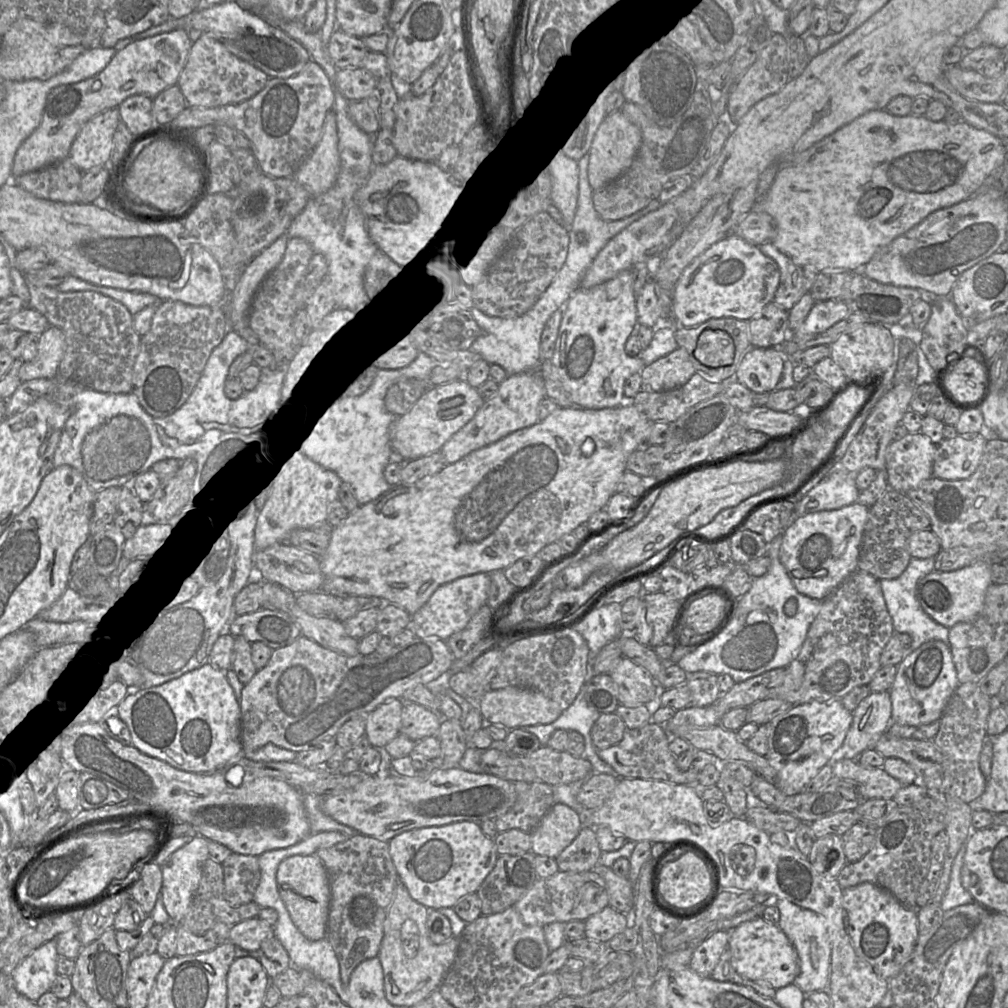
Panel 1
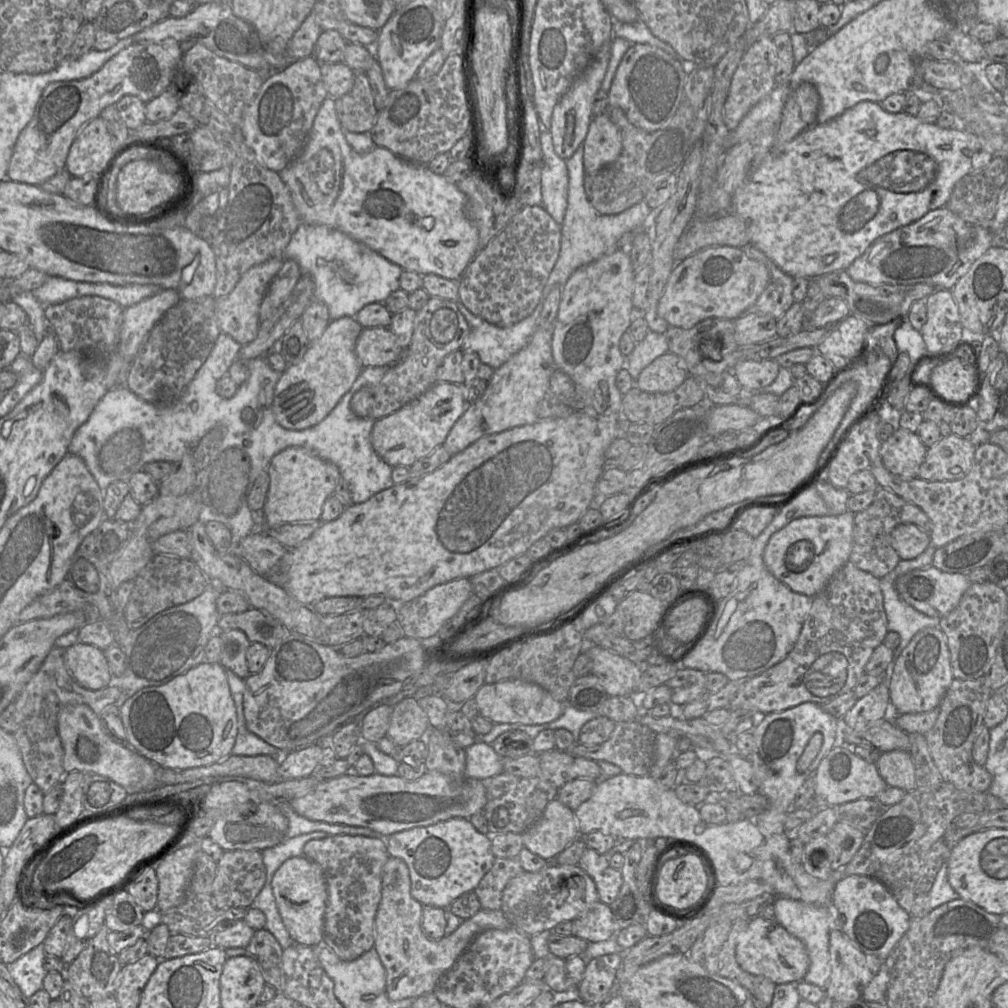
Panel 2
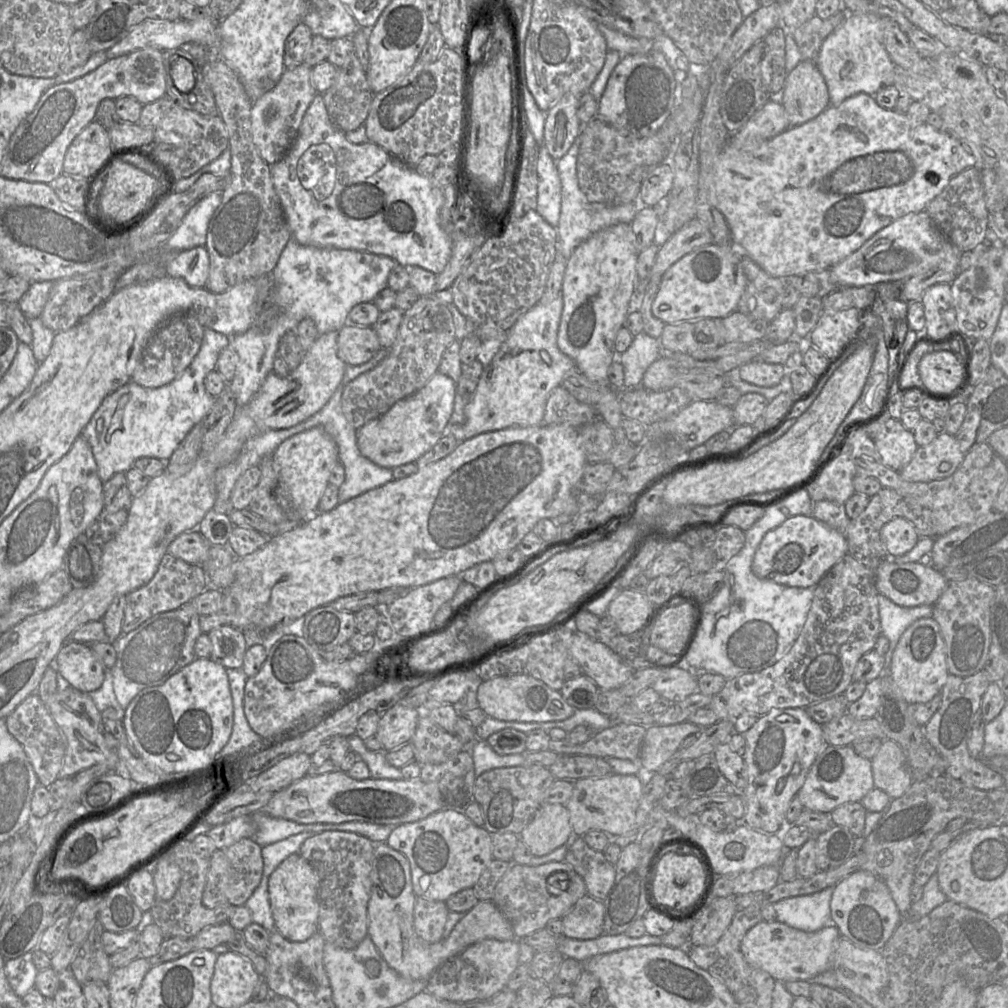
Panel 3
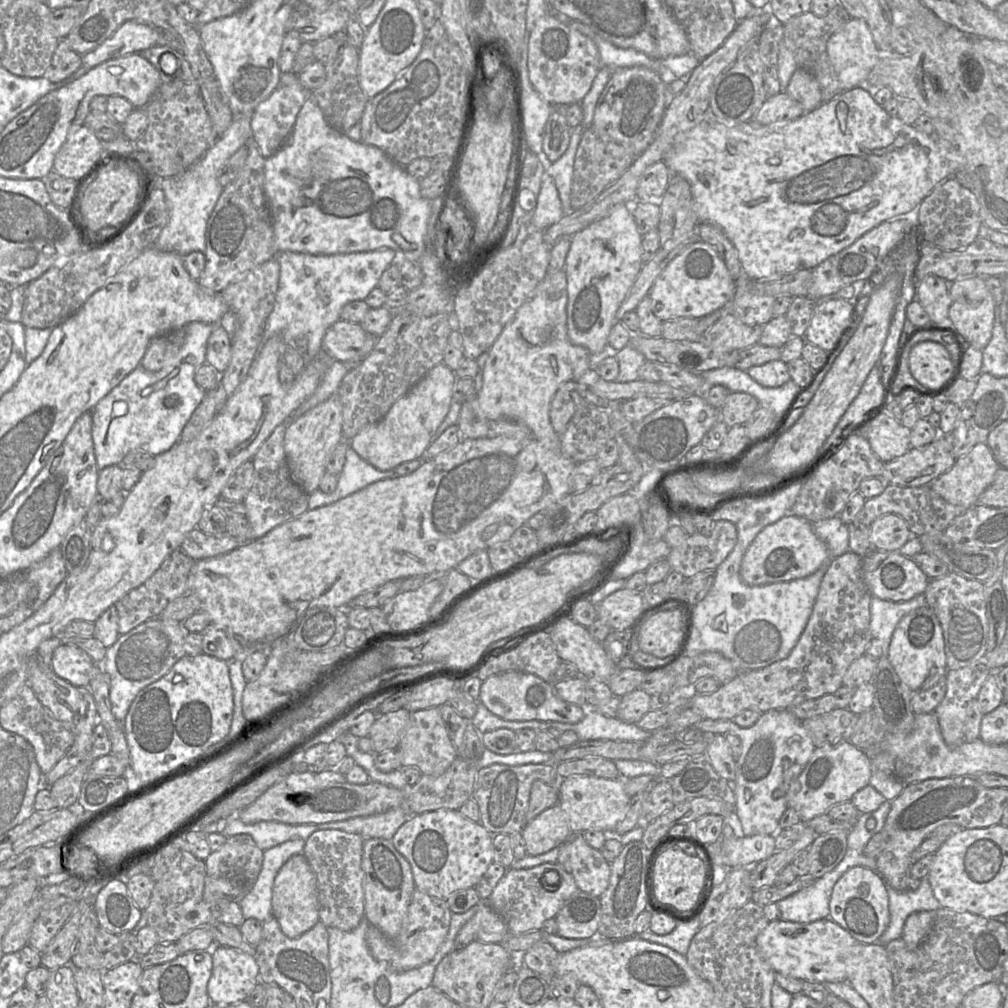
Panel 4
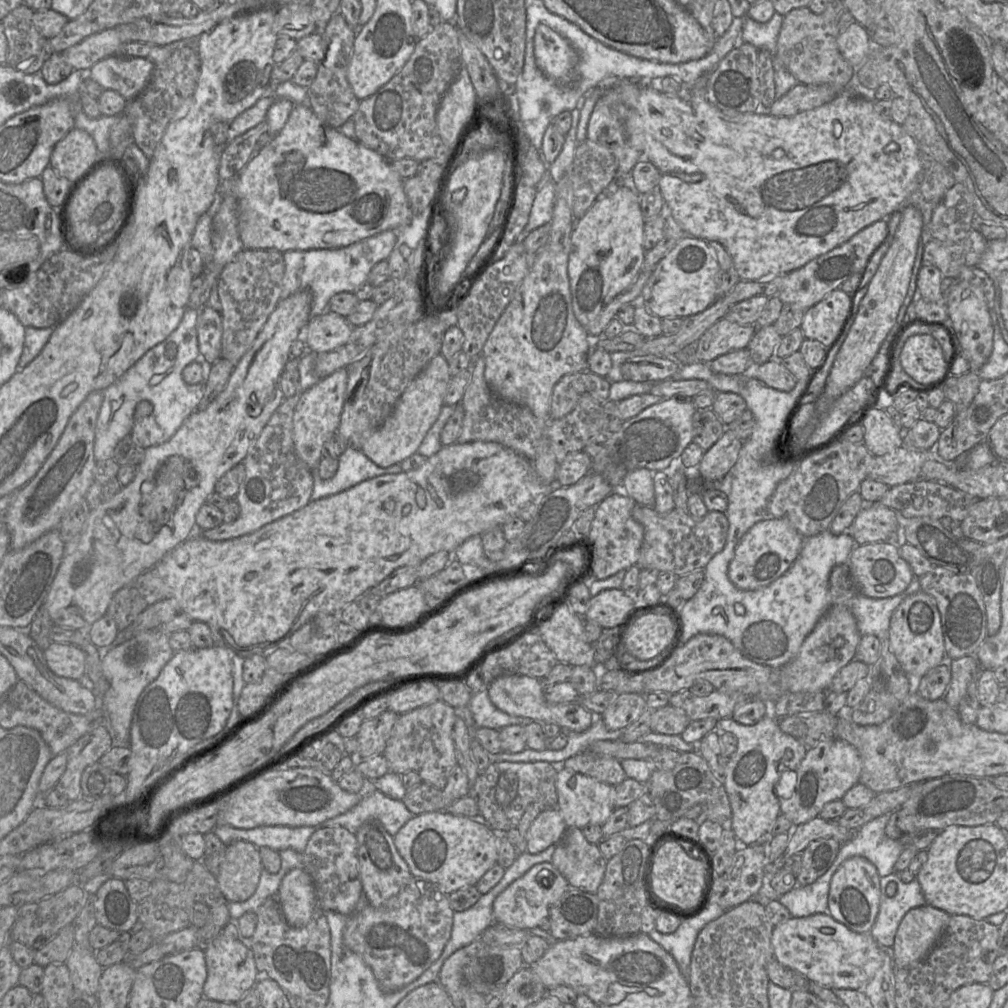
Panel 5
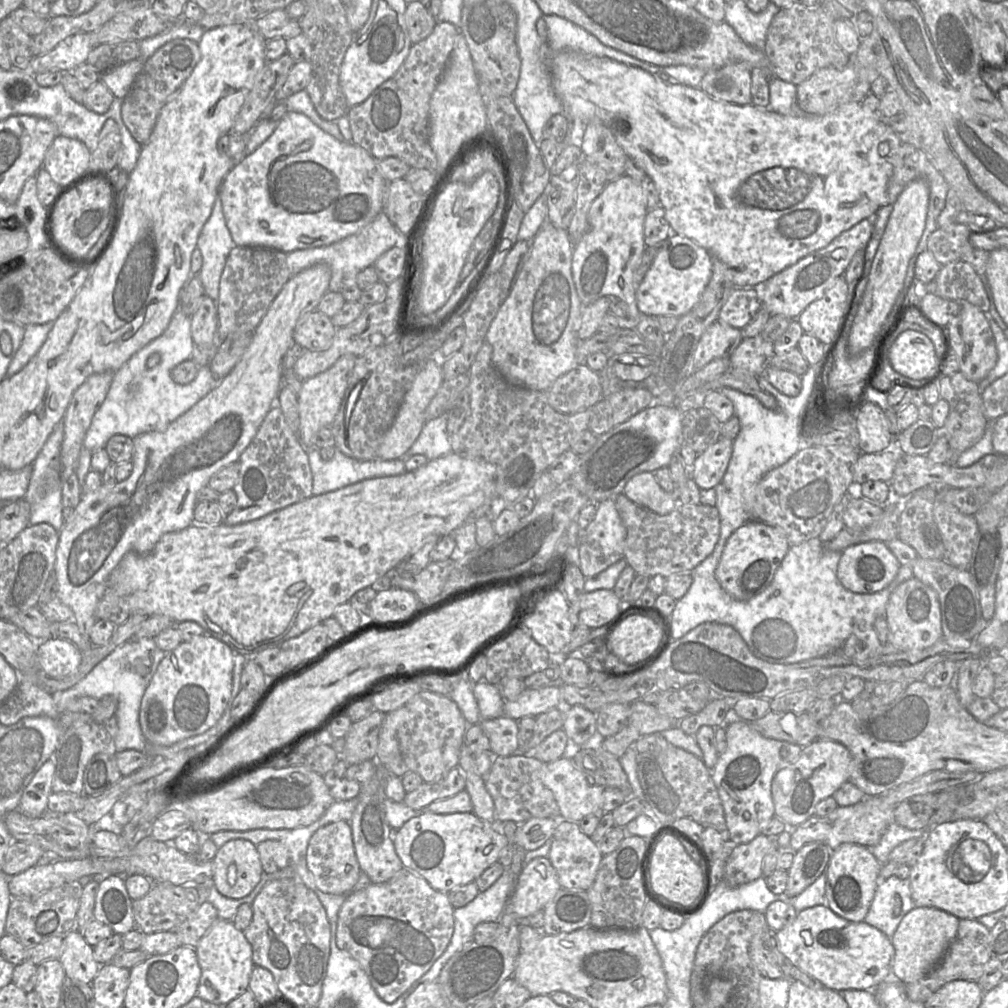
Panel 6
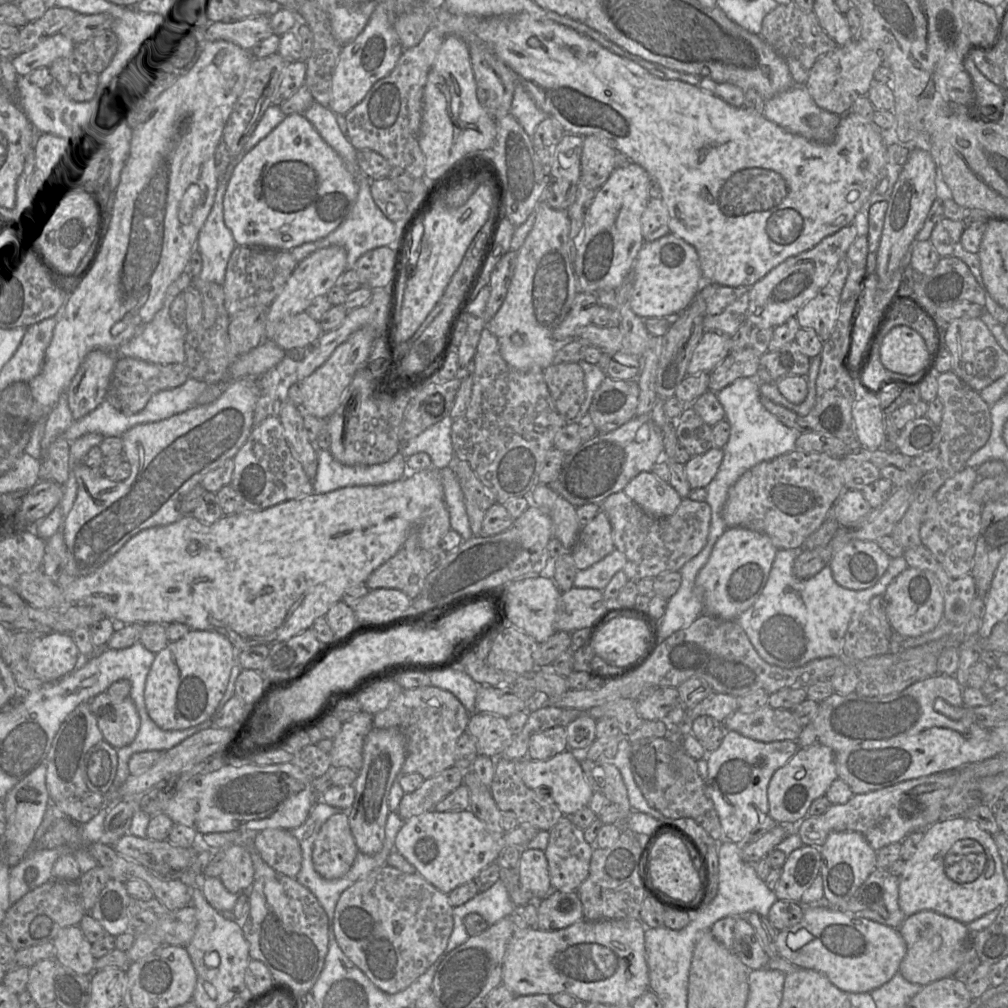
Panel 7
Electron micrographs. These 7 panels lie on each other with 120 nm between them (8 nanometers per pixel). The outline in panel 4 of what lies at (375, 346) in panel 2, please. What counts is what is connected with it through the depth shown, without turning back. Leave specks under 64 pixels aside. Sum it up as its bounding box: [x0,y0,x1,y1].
[323,319,376,364]

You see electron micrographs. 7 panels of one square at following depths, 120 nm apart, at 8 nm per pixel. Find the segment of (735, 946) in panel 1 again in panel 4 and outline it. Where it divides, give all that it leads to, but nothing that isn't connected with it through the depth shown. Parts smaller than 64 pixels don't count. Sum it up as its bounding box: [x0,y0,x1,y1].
[756,918,857,984]

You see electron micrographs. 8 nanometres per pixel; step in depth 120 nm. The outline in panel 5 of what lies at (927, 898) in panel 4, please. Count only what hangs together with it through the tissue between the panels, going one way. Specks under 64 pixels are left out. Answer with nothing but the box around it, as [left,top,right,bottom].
[869,872,926,950]

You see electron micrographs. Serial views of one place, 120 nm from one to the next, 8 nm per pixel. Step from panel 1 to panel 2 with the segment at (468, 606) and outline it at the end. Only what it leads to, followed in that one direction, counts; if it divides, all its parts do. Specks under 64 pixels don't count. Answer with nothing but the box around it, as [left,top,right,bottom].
[397,578,473,642]

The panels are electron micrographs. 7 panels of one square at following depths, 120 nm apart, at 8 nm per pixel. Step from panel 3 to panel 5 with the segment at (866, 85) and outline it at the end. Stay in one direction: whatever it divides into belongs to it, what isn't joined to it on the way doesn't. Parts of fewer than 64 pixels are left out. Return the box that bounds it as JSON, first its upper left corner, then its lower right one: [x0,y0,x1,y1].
[837,21,870,67]

